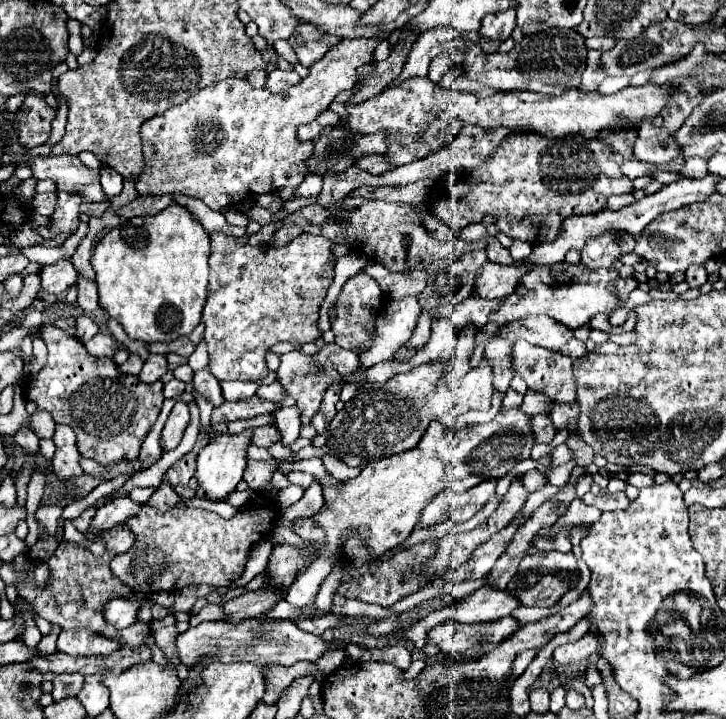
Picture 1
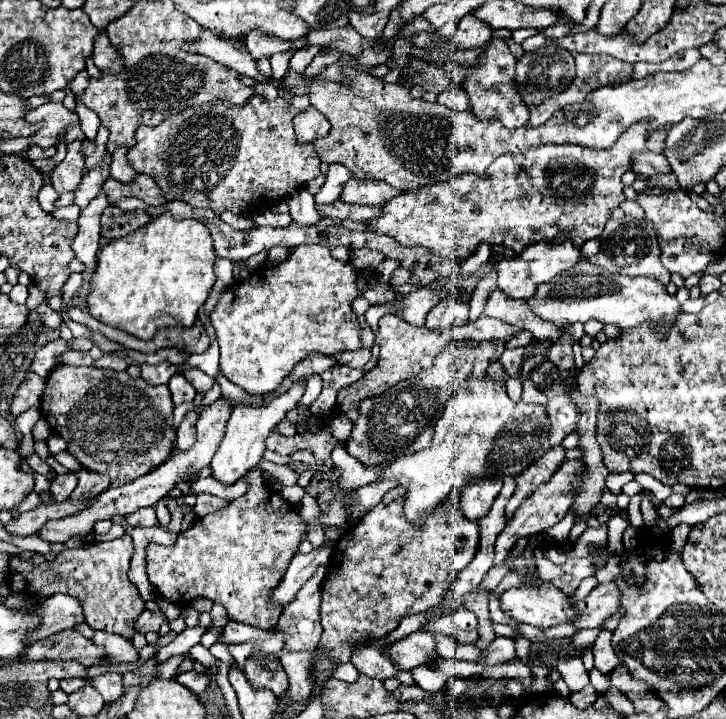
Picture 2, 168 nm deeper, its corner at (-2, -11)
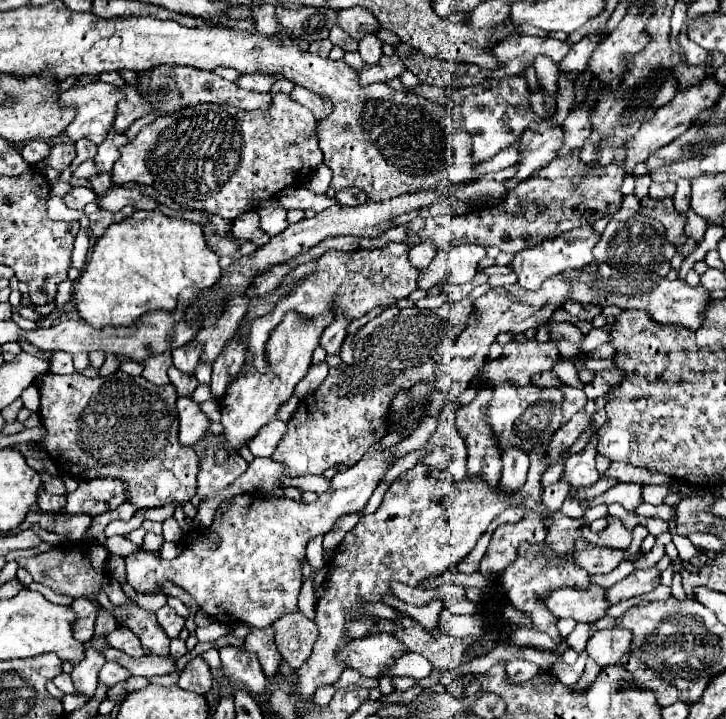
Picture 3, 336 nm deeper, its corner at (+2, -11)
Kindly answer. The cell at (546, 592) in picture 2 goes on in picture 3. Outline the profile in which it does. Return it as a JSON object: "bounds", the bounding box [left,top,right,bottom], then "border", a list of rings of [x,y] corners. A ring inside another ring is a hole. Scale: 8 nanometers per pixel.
{"bounds":[541,584,609,622],"border":[[[591,584],[587,588],[555,588],[541,600],[555,618],[571,618],[575,622],[595,622],[605,616],[605,610],[609,606],[605,602],[603,588],[597,584]]]}

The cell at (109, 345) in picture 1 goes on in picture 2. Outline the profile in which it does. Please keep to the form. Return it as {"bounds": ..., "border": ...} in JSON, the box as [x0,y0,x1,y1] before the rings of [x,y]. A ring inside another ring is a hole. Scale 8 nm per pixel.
{"bounds":[57,350,93,366],"border":[[[67,350],[63,354],[57,356],[59,364],[71,364],[71,366],[91,366],[93,360],[87,352],[79,352],[79,350]]]}

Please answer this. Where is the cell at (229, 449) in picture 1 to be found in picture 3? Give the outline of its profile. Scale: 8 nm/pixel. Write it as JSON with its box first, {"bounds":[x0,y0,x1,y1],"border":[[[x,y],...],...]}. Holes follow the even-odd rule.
{"bounds":[215,316,331,464],"border":[[[285,316],[267,342],[267,360],[271,360],[271,372],[267,372],[267,376],[259,376],[259,372],[247,372],[247,368],[241,370],[237,380],[227,388],[227,396],[223,396],[223,400],[219,402],[223,432],[219,434],[219,448],[215,452],[217,464],[229,460],[231,452],[239,452],[257,436],[257,432],[269,420],[277,418],[277,410],[281,408],[281,404],[285,404],[293,396],[295,386],[307,376],[313,350],[319,346],[319,336],[329,324],[331,320],[327,320],[327,316],[319,316],[319,320]]]}

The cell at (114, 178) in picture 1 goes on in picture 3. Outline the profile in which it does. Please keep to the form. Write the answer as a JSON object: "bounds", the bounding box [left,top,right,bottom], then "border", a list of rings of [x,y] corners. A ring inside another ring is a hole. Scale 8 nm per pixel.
{"bounds":[59,82,121,142],"border":[[[91,82],[87,86],[79,86],[79,88],[69,88],[67,92],[63,92],[59,96],[59,106],[63,108],[75,108],[75,118],[73,122],[65,128],[64,135],[73,141],[82,138],[89,138],[91,142],[103,142],[111,124],[113,124],[113,116],[117,110],[117,102],[121,100],[121,90],[111,86],[111,84],[103,84],[103,82]]]}

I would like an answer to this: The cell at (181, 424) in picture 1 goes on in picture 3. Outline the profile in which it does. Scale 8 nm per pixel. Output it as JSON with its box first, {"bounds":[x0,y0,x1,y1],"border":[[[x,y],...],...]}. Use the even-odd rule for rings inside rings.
{"bounds":[177,398,209,446],"border":[[[179,398],[177,412],[179,412],[179,444],[193,446],[207,432],[209,418],[199,410],[199,404],[195,404],[191,398]]]}

